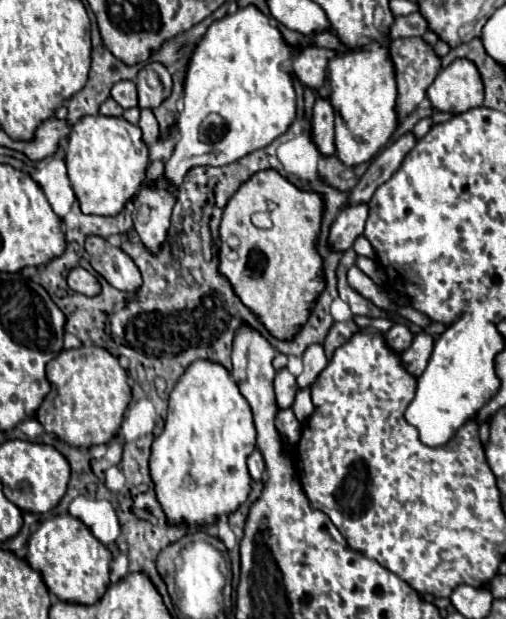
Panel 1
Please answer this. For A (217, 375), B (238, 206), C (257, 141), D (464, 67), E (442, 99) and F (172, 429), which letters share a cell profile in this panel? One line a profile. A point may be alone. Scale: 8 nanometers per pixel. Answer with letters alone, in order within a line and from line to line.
A F
B
C
D E

